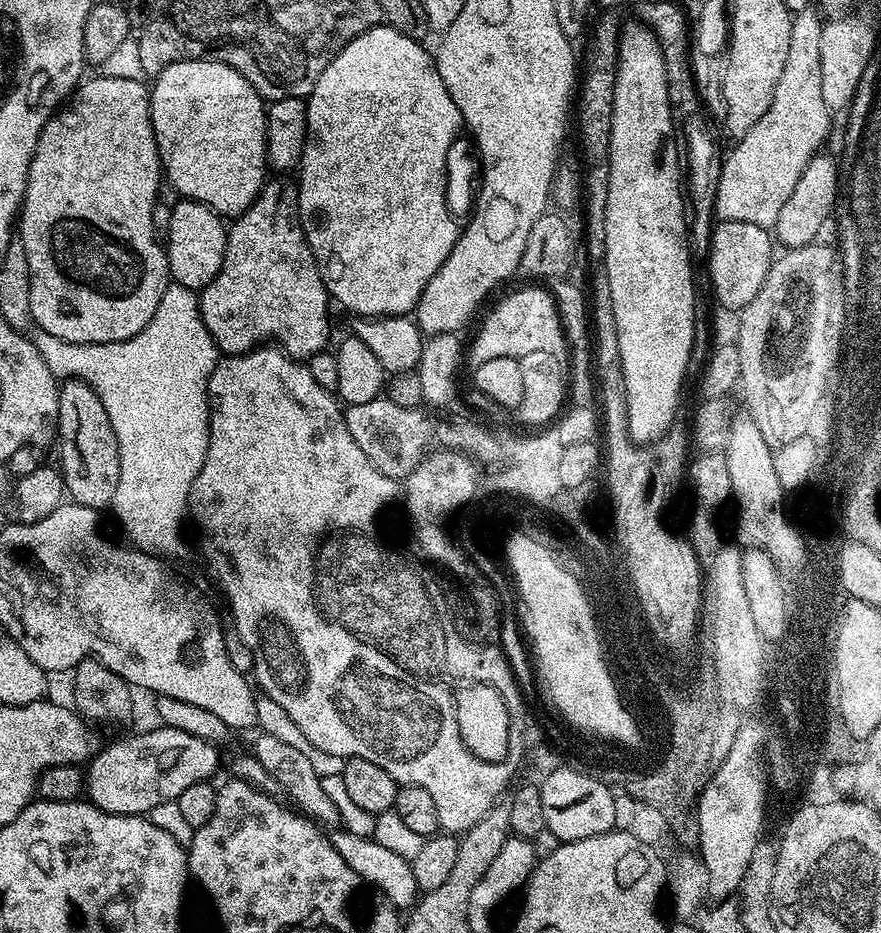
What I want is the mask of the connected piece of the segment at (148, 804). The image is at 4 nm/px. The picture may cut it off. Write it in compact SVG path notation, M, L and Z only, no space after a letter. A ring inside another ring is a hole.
M155 727L149 732L116 740L109 748L108 745L101 747L99 753L92 757L86 768L86 796L95 808L101 808L110 814L142 816L154 810L154 806L159 803L177 801L182 792L194 783L213 779L212 775L220 764L220 756L216 753L217 745L213 741L194 738L194 734L186 734L186 730Z

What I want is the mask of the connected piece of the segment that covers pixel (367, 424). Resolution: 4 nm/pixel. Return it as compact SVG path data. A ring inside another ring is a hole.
M377 398L370 402L347 405L343 414L346 430L350 430L354 442L362 446L366 458L370 458L370 462L374 462L382 474L405 478L415 471L434 444L434 420L424 411L423 407L397 406L386 398Z

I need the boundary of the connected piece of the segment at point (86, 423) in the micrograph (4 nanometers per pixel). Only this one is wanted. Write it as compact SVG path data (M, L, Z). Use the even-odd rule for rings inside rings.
M75 378L65 379L60 388L54 428L60 431L58 467L71 503L97 510L111 509L120 481L120 455L118 438L114 438L114 426L110 426L110 414L106 414L102 398L98 398L98 394L94 394L86 382Z

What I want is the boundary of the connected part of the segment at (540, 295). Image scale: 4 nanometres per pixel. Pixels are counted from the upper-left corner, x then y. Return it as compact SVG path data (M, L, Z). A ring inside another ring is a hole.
M547 287L520 288L512 292L488 317L480 328L480 333L472 340L472 349L466 356L473 365L490 362L493 358L514 358L519 360L526 354L550 354L557 358L566 352L564 327L561 324L555 298Z

